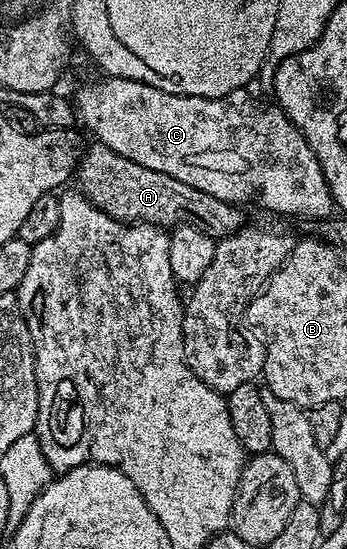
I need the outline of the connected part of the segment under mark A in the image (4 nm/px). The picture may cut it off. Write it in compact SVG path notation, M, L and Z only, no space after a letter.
M91 144L77 167L78 193L86 196L101 212L113 216L118 222L146 224L160 228L192 226L201 228L205 236L213 239L228 238L244 229L243 214L238 205L217 200L209 192L201 192L190 184L181 184L165 172L153 172L141 164L133 164L125 156L113 152L107 146Z

